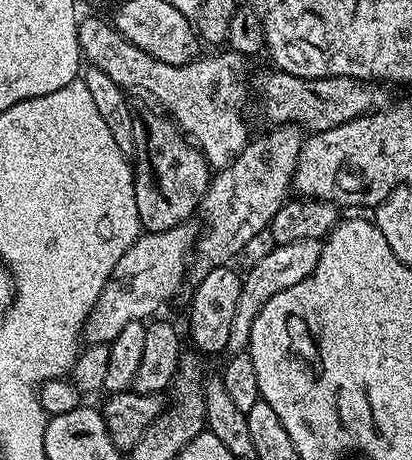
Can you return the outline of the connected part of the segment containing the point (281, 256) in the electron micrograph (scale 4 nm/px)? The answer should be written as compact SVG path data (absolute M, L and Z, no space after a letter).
M313 239L276 245L273 251L269 251L269 255L265 255L265 259L261 259L261 263L250 266L246 270L247 274L242 274L243 290L237 299L237 311L233 315L233 331L229 331L229 343L226 348L228 354L241 353L248 348L253 331L253 319L257 319L261 307L269 303L273 295L293 287L293 283L301 283L301 279L308 277L317 267L322 250L322 244Z

